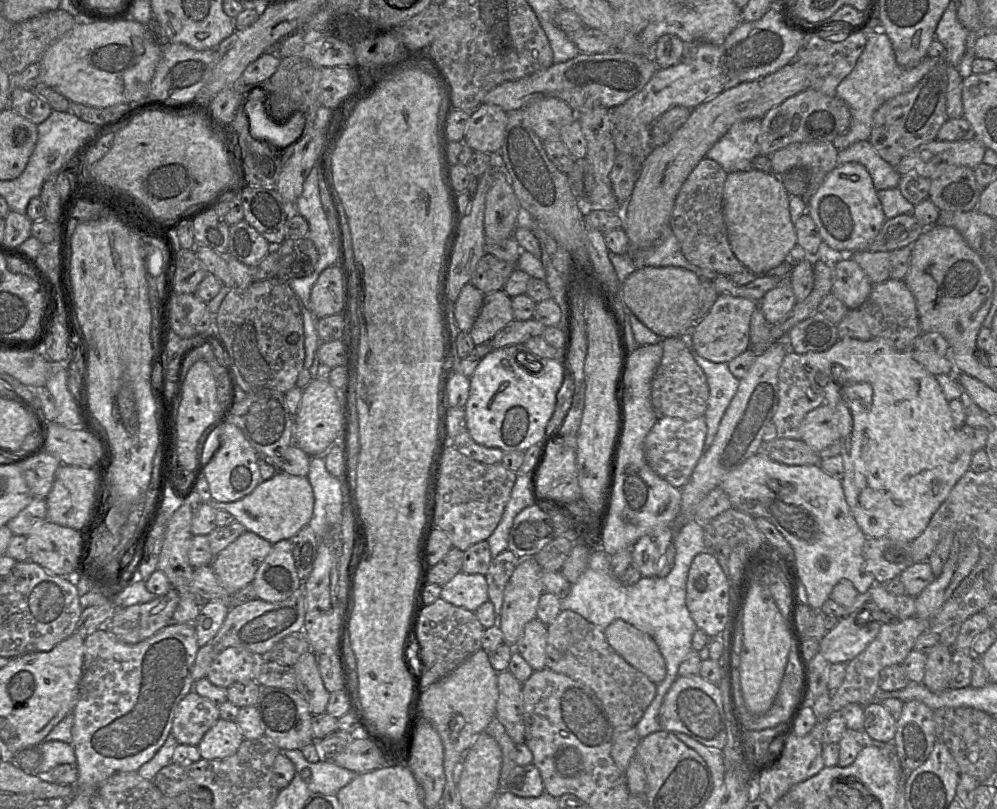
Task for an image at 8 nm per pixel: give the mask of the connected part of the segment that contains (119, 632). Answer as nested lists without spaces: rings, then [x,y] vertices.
[[[172,587],[167,594],[149,602],[116,608],[103,623],[106,631],[119,642],[136,644],[172,623],[178,604],[179,593]]]

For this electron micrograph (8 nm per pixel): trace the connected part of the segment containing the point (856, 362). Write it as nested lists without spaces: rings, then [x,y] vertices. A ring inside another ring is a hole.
[[[881,337],[867,341],[844,338],[826,351],[809,351],[801,355],[808,379],[818,386],[824,402],[833,407],[840,421],[840,443],[844,477],[841,480],[850,510],[867,538],[891,538],[904,542],[916,539],[927,527],[932,515],[950,491],[970,469],[973,450],[952,420],[946,400],[935,377],[906,351],[895,349]],[[833,367],[843,367],[839,379],[833,377]],[[868,383],[872,389],[869,404],[862,400],[842,402],[841,385]]]

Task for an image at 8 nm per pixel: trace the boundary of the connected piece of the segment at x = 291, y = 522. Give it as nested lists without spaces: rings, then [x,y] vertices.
[[[278,471],[273,477],[262,481],[249,495],[234,502],[207,502],[215,510],[223,509],[234,516],[247,531],[275,544],[290,540],[308,525],[314,508],[314,493],[307,476],[295,476]]]

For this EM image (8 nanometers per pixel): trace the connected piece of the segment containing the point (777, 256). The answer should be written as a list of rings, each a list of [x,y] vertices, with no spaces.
[[[755,168],[727,173],[723,189],[723,213],[728,240],[736,258],[755,275],[766,274],[789,259],[790,252],[797,245],[796,232],[789,208],[790,194],[781,177],[772,172]]]

